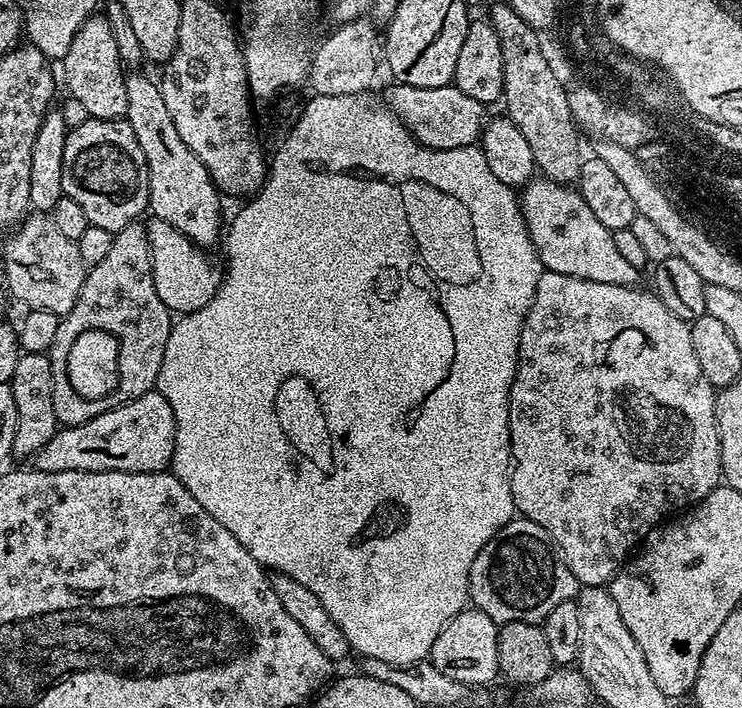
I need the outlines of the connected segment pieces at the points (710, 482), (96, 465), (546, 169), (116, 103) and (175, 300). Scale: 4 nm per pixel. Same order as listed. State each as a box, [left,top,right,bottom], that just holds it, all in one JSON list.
[[508,270,722,588],[34,390,175,472],[490,2,585,185],[62,14,127,120],[147,216,222,314]]

